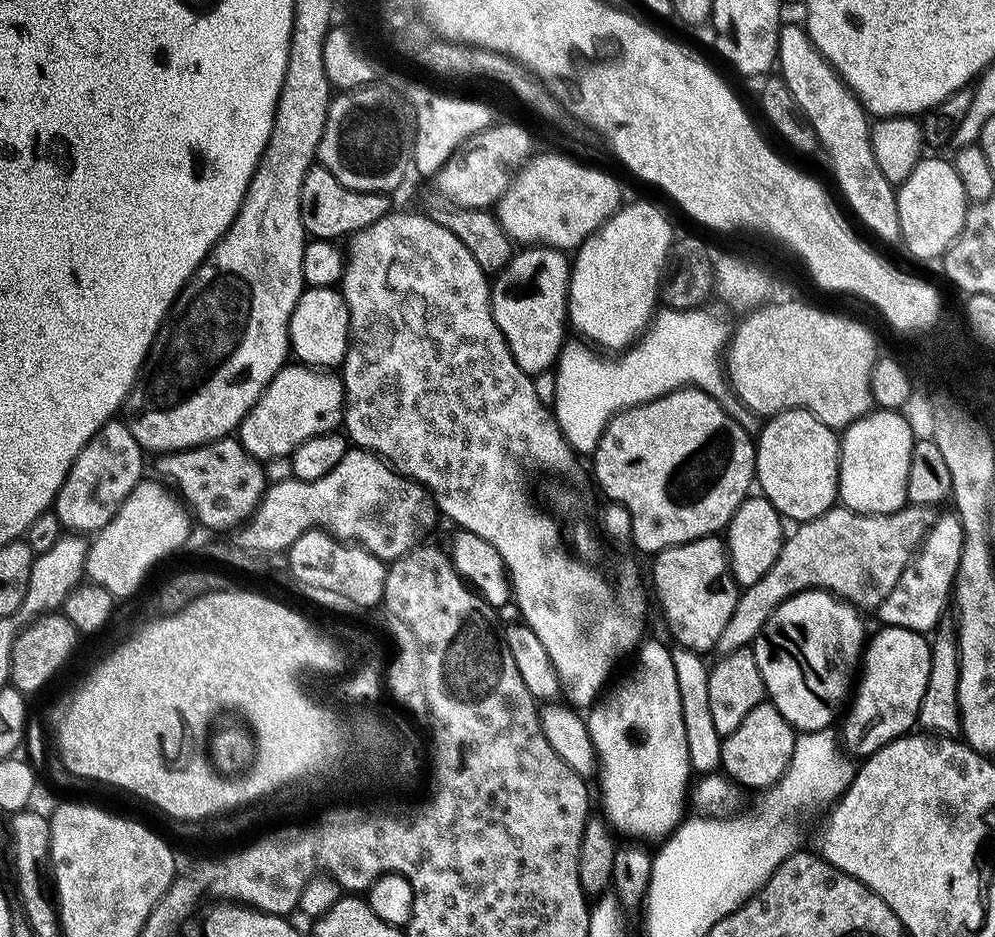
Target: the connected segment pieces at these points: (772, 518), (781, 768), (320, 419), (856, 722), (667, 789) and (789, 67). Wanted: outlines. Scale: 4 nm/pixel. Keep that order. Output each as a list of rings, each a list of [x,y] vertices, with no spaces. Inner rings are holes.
[[[749,494],[730,518],[726,529],[728,567],[741,589],[754,586],[774,564],[786,539],[786,524],[780,511],[762,494]]]
[[[765,702],[754,706],[754,710],[750,710],[750,714],[742,718],[738,730],[734,730],[734,734],[721,739],[720,766],[723,775],[744,790],[771,788],[773,784],[780,781],[782,774],[786,774],[790,766],[790,758],[794,758],[797,735],[796,729],[790,726],[790,722],[786,722],[786,718],[782,718],[782,714],[778,714],[778,710],[772,703]]]
[[[299,362],[289,363],[287,366],[280,369],[278,374],[274,374],[272,381],[266,386],[264,393],[258,398],[258,402],[253,406],[251,410],[246,414],[246,418],[241,422],[238,429],[238,439],[240,445],[250,453],[251,456],[256,457],[261,462],[269,462],[268,460],[276,460],[279,456],[284,458],[291,457],[293,450],[299,446],[302,442],[306,442],[310,438],[322,435],[323,432],[334,432],[341,427],[344,419],[344,381],[335,371],[321,370],[318,368],[309,368],[307,364]]]
[[[884,626],[879,630],[881,632],[873,640],[871,637],[867,641],[862,653],[858,687],[843,717],[842,744],[856,758],[867,758],[891,740],[913,731],[927,682],[930,681],[929,641],[921,633],[905,628]]]
[[[648,638],[641,643],[638,649],[638,655],[635,659],[636,658],[636,669],[634,669],[629,676],[622,677],[620,681],[617,679],[615,683],[601,695],[600,699],[596,701],[594,705],[594,713],[596,712],[596,716],[589,715],[587,717],[588,729],[590,730],[592,745],[596,751],[598,777],[600,776],[600,800],[604,803],[604,809],[602,809],[604,819],[612,825],[613,829],[615,829],[621,837],[626,836],[624,838],[631,838],[636,842],[649,842],[648,840],[660,842],[671,836],[685,819],[684,803],[686,805],[689,803],[690,781],[693,779],[694,773],[690,766],[690,750],[686,746],[686,722],[682,718],[682,694],[678,694],[678,674],[674,670],[672,648],[669,647],[669,645],[664,645],[660,640],[651,640],[651,638]]]
[[[785,23],[781,27],[776,59],[778,76],[792,93],[799,115],[816,133],[822,152],[824,148],[825,154],[832,156],[832,172],[836,175],[836,184],[845,202],[852,207],[851,215],[856,215],[878,239],[899,241],[897,189],[888,181],[886,174],[878,170],[878,162],[874,162],[874,150],[870,146],[870,116],[860,99],[852,93],[827,58],[812,45],[801,25],[799,28],[796,24]]]

